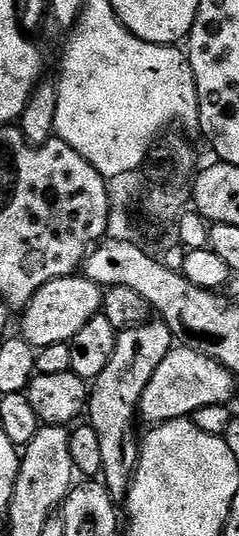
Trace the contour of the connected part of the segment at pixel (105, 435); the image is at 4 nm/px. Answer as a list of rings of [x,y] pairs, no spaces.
[[[151,318],[145,324],[135,328],[124,328],[118,333],[116,350],[112,350],[112,359],[108,361],[108,366],[104,366],[104,374],[100,374],[97,380],[93,381],[88,392],[88,423],[94,427],[96,434],[100,434],[100,455],[102,457],[101,483],[106,485],[110,491],[110,497],[116,502],[125,501],[130,492],[130,484],[134,480],[134,471],[138,469],[138,454],[140,451],[139,441],[134,441],[134,423],[139,423],[140,398],[144,394],[144,389],[148,387],[148,382],[152,382],[152,374],[168,358],[170,351],[176,347],[176,341],[172,330],[160,318]]]

